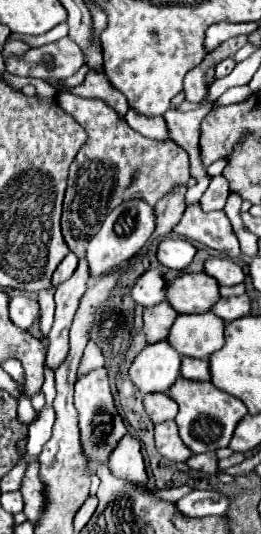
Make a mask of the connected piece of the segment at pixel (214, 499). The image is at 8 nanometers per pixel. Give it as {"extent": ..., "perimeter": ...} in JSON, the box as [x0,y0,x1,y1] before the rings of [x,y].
{"extent":[176,490,228,518],"perimeter":[[[192,490],[176,502],[176,508],[186,518],[204,518],[212,514],[224,514],[228,508],[228,498],[220,492],[200,492]]]}

